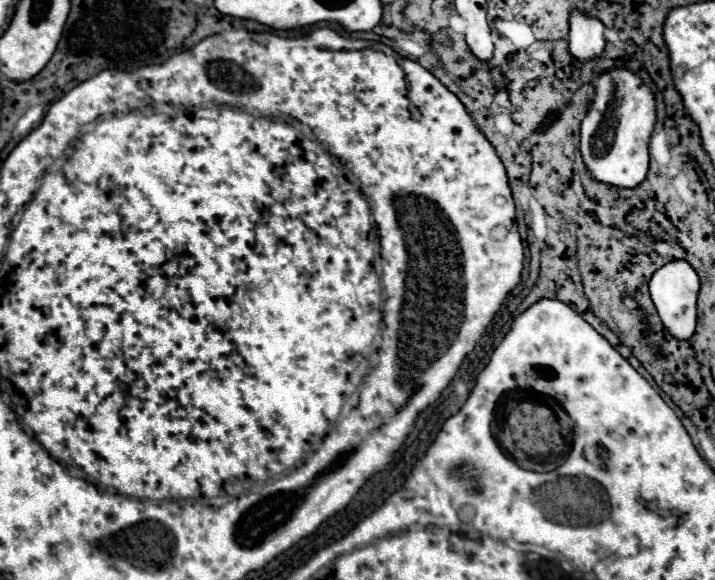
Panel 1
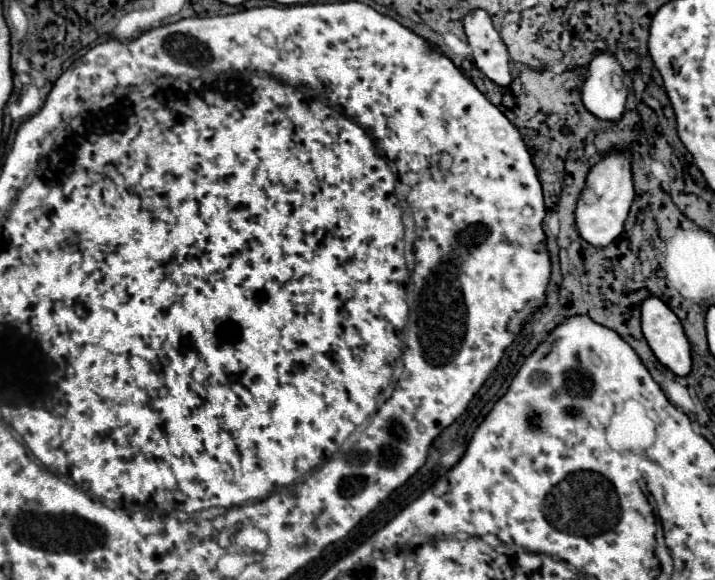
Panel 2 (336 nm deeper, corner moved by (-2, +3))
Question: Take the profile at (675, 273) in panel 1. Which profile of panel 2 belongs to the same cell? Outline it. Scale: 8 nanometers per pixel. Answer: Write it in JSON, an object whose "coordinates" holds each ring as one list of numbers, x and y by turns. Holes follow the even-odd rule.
{"coordinates":[[647,298,641,306,643,336,655,358,675,376,691,372,691,346,679,318,659,298]]}

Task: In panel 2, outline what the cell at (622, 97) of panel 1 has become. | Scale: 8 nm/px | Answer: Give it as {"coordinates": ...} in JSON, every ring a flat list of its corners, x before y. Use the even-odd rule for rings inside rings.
{"coordinates":[[629,152,605,154,603,160,591,168,587,176,587,186,577,202,575,222,579,236,595,248,609,246,623,232,623,222,629,214,633,198,635,198,635,190,631,176,631,154]]}

